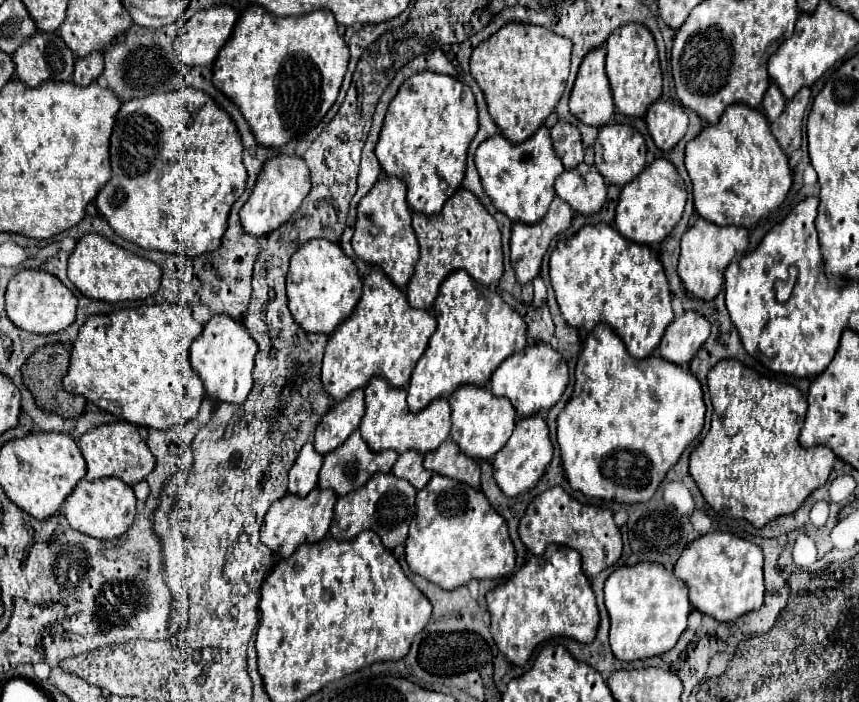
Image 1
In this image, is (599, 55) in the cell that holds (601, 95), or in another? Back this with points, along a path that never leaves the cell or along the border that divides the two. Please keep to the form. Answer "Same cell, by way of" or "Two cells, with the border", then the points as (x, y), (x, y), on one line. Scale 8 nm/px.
Same cell, by way of (598, 75)

